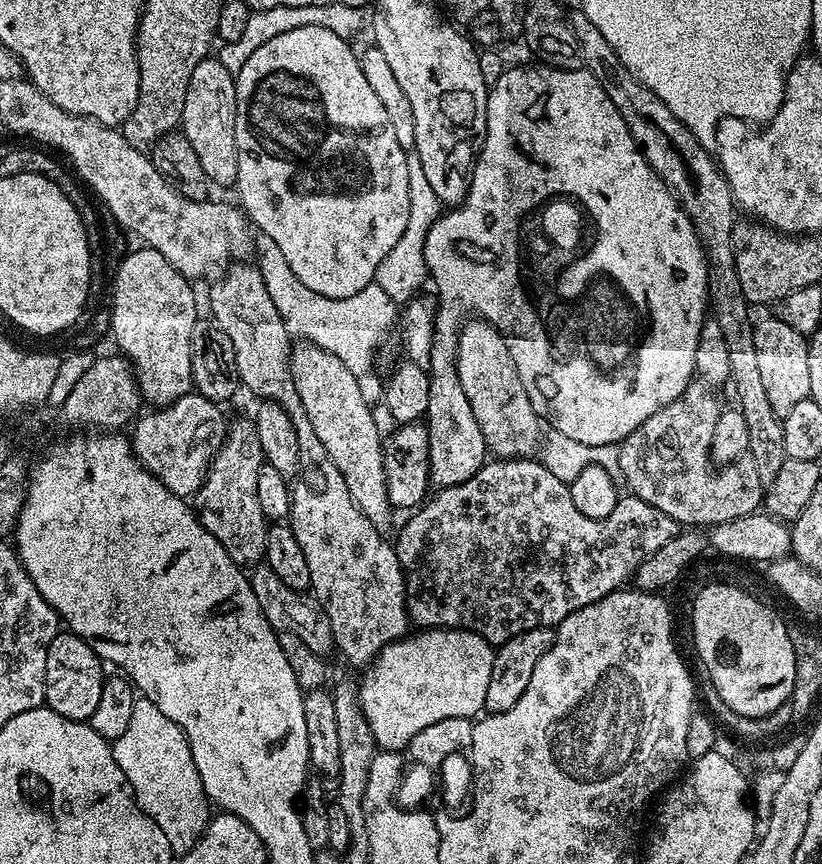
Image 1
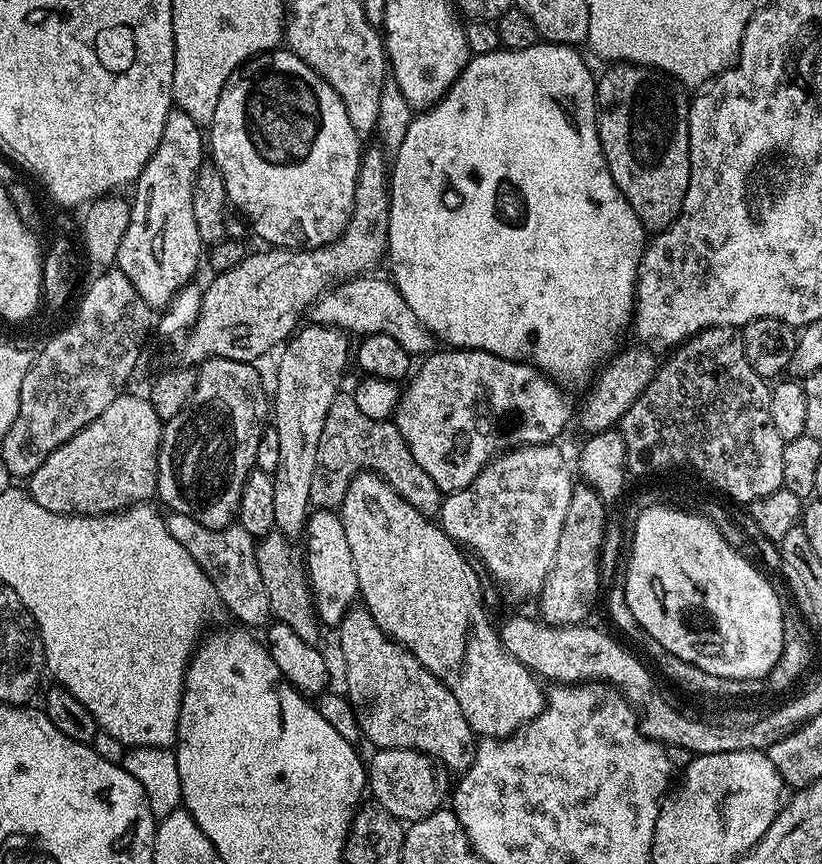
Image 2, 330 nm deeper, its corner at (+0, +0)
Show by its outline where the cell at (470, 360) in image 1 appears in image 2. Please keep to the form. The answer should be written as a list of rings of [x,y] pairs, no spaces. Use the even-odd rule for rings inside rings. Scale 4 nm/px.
[[[555,443],[536,444],[533,448],[513,448],[499,453],[499,455],[484,467],[478,478],[474,478],[474,482],[470,482],[470,486],[466,486],[457,492],[447,493],[443,497],[438,513],[438,523],[443,528],[444,533],[452,540],[455,540],[457,544],[467,549],[477,561],[480,559],[484,563],[485,569],[483,568],[483,571],[485,573],[488,571],[506,591],[512,592],[520,600],[526,599],[527,596],[532,596],[532,598],[539,597],[542,586],[546,582],[546,574],[554,562],[554,554],[558,554],[558,537],[562,535],[562,522],[566,522],[566,509],[570,507],[570,494],[574,487],[574,472],[573,469],[572,472],[568,469],[568,464],[564,461],[563,454],[556,447],[557,445]]]

